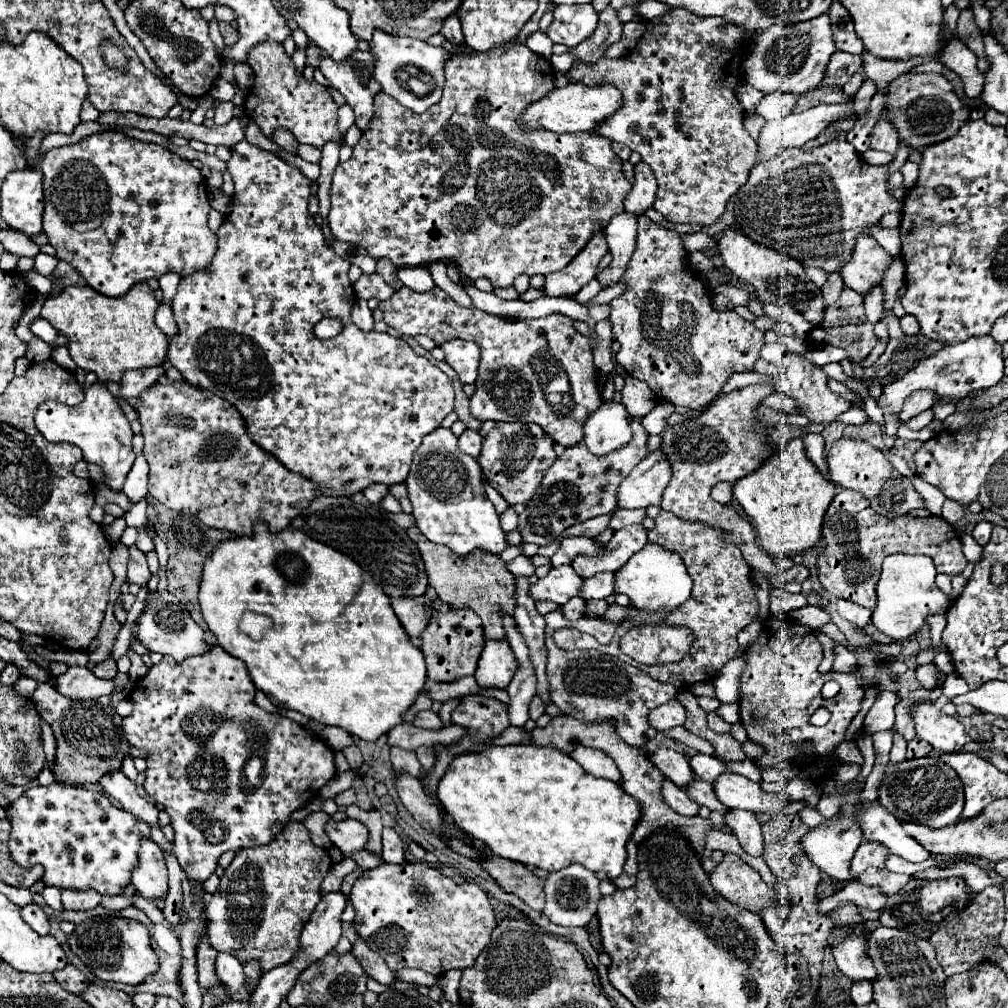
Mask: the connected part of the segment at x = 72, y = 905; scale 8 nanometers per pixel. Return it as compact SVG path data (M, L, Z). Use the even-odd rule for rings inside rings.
M62 891L62 905L64 909L74 909L74 911L84 911L84 909L94 909L100 903L100 893L98 891Z

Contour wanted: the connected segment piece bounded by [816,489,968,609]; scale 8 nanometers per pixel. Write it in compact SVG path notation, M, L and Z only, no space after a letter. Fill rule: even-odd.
M842 489L832 499L824 523L822 539L826 543L824 553L818 557L818 579L830 597L846 599L862 607L876 607L876 583L880 577L880 567L884 557L892 553L924 553L930 555L936 571L946 575L958 575L966 567L964 553L960 547L960 537L950 523L942 517L912 517L902 515L896 519L886 519L872 511L868 499L856 491ZM848 547L854 547L854 555L848 555Z

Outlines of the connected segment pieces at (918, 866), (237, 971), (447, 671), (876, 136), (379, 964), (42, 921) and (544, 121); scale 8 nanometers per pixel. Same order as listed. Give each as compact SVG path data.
M888 856L885 866L889 871L896 873L904 873L910 877L913 876L916 872L921 872L923 870L928 869L929 867L938 867L939 862L935 859L935 856L929 857L926 861L921 863L910 863L901 857Z
M218 953L216 957L216 975L222 983L228 985L234 1001L246 1001L250 997L250 991L244 991L244 975L242 975L242 963L228 955Z
M442 607L436 611L426 629L422 631L422 651L428 665L428 677L432 681L454 681L466 675L474 675L476 663L480 659L480 653L484 649L484 629L480 623L480 617L472 609L452 609Z
M880 117L872 129L872 135L870 135L870 149L888 151L890 155L894 155L896 147L898 147L896 129L884 117Z
M360 937L356 939L356 943L352 945L352 953L358 957L358 961L362 963L364 971L376 979L382 985L394 985L398 979L396 975L390 971L390 967L386 965L384 959L380 959L380 955L376 955Z
M30 903L26 907L22 907L22 919L40 935L46 935L50 931L50 921L48 921L48 915L44 913L44 909L36 903Z
M568 83L566 87L552 89L552 95L548 93L540 101L532 103L528 111L522 115L522 123L532 129L548 129L554 133L578 133L578 131L594 131L604 119L612 117L622 103L622 95L618 87L612 87L608 83L600 85L586 85L586 83Z

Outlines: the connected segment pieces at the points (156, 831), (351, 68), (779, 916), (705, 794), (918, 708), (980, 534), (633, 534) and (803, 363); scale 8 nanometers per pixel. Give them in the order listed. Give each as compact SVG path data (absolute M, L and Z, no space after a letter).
M150 827L150 832L152 840L158 844L163 853L164 851L172 852L172 843L169 843L169 841L165 838L161 827Z
M352 51L352 55L340 63L336 63L330 55L322 55L320 59L320 65L318 69L324 73L324 77L330 81L330 85L334 89L338 89L344 97L346 97L346 103L354 109L354 115L356 115L356 125L360 131L368 129L368 121L372 119L374 115L374 107L372 107L372 99L374 95L380 91L380 83L376 83L374 79L374 57L370 51Z
M776 905L776 907L764 907L764 911L760 911L760 917L768 929L768 933L776 933L786 917L786 907Z
M696 779L696 781L692 781L692 785L688 785L688 795L694 803L706 805L710 811L718 811L722 815L728 813L728 809L720 803L720 799L716 799L716 793L712 791L712 785L704 783L702 779Z
M916 701L910 707L910 715L916 725L916 737L930 743L936 751L960 751L966 743L964 725L946 713L942 713L932 701Z
M980 521L980 523L976 523L976 527L974 527L974 531L972 531L972 537L976 539L976 543L986 545L988 539L990 539L990 533L992 533L992 523Z
M628 525L614 531L610 543L600 557L578 555L572 563L574 571L582 577L592 577L598 571L618 571L634 553L648 543L648 529L644 525Z
M792 355L788 365L782 367L780 373L776 375L776 391L792 397L796 401L796 405L798 405L798 411L804 417L808 417L812 423L828 423L828 421L834 421L840 413L848 411L852 407L852 403L838 397L838 395L834 395L828 389L826 381L828 381L828 377L820 367L816 367L814 363L810 363L802 355Z

